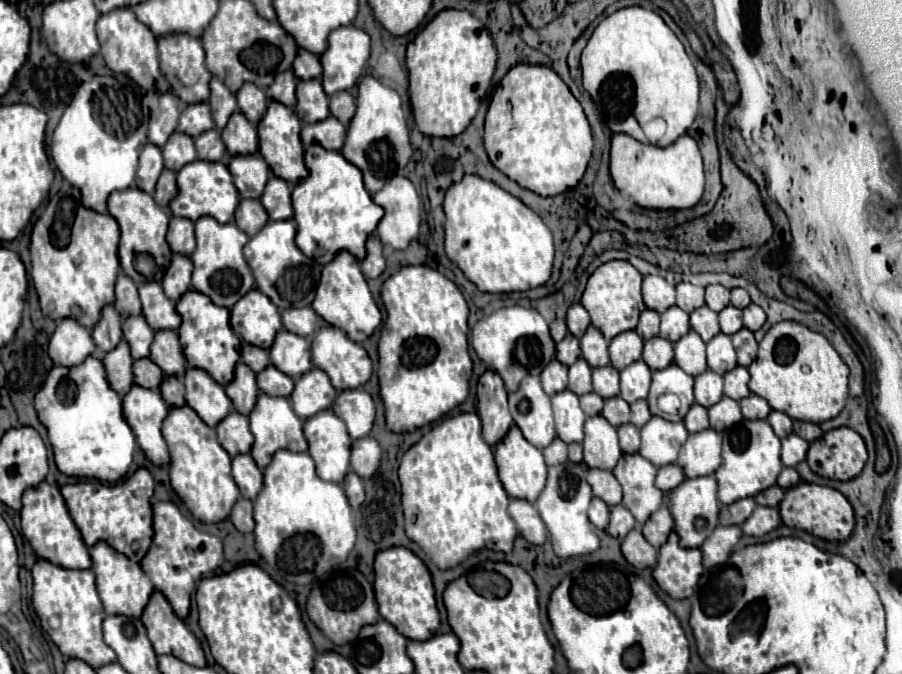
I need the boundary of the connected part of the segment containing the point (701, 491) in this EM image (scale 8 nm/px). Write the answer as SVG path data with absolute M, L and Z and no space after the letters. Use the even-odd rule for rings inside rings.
M713 475L685 479L677 489L667 495L669 509L675 519L675 531L679 533L679 543L683 547L701 547L703 541L713 533L719 523L719 501L717 501L717 481Z

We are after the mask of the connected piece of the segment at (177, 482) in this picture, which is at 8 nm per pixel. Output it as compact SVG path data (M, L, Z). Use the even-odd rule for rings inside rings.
M183 405L169 411L163 421L163 437L171 453L171 485L187 509L203 523L225 521L239 499L239 487L231 475L231 457L219 445L215 429L205 425L191 407Z

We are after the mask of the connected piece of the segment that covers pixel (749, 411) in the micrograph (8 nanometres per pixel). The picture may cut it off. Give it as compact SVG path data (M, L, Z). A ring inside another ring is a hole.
M759 395L745 397L745 399L739 401L739 405L741 405L741 411L743 411L745 419L767 419L767 415L771 413L769 403Z

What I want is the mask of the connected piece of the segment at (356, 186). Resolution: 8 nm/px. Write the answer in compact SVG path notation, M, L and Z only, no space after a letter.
M311 145L305 151L305 165L309 177L293 189L293 209L299 229L295 241L299 249L321 265L327 265L339 251L349 251L361 261L365 257L365 241L383 217L383 209L373 203L363 185L363 173L345 161L339 151L327 151L321 145Z

